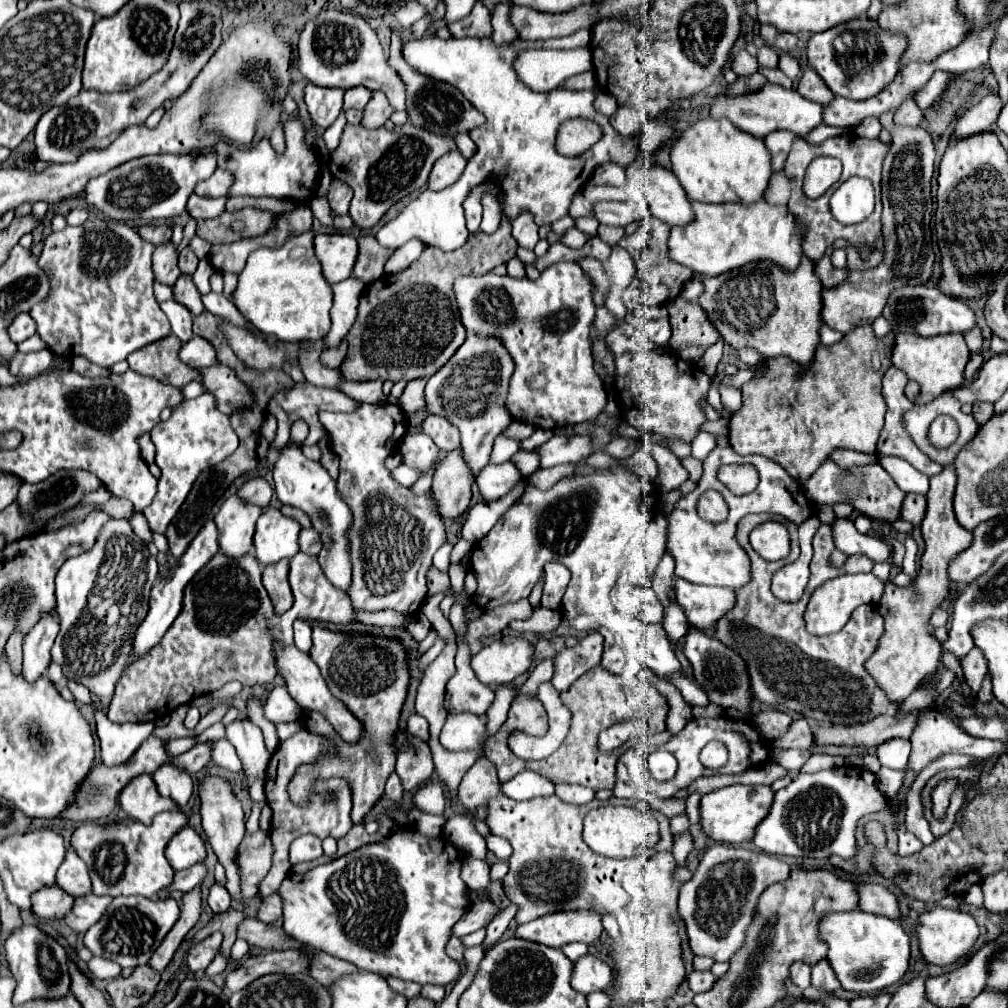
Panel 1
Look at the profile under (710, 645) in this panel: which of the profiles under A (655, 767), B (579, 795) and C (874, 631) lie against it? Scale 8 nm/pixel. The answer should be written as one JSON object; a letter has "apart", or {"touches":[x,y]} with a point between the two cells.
{"A":"apart","B":"apart","C":{"touches":[743,659]}}

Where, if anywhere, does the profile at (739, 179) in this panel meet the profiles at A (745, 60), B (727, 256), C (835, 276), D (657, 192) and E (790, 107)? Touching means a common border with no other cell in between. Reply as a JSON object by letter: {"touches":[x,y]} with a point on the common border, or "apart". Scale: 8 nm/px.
{"A":"apart","B":{"touches":[727,202]},"C":"apart","D":{"touches":[681,185]},"E":{"touches":[735,126]}}

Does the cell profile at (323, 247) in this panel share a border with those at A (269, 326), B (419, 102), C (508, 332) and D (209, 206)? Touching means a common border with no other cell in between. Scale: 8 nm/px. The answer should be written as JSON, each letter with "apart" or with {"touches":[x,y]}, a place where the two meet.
{"A":{"touches":[320,263]},"B":"apart","C":"apart","D":"apart"}

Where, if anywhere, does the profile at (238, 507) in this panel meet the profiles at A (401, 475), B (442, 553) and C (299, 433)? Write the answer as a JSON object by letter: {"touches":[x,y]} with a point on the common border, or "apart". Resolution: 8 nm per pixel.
{"A":"apart","B":"apart","C":"apart"}

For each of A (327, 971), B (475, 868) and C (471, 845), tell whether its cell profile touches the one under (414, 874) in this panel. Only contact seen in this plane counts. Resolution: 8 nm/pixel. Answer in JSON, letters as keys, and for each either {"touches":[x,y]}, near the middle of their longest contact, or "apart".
{"A":{"touches":[340,958]},"B":{"touches":[461,876]},"C":{"touches":[455,845]}}

